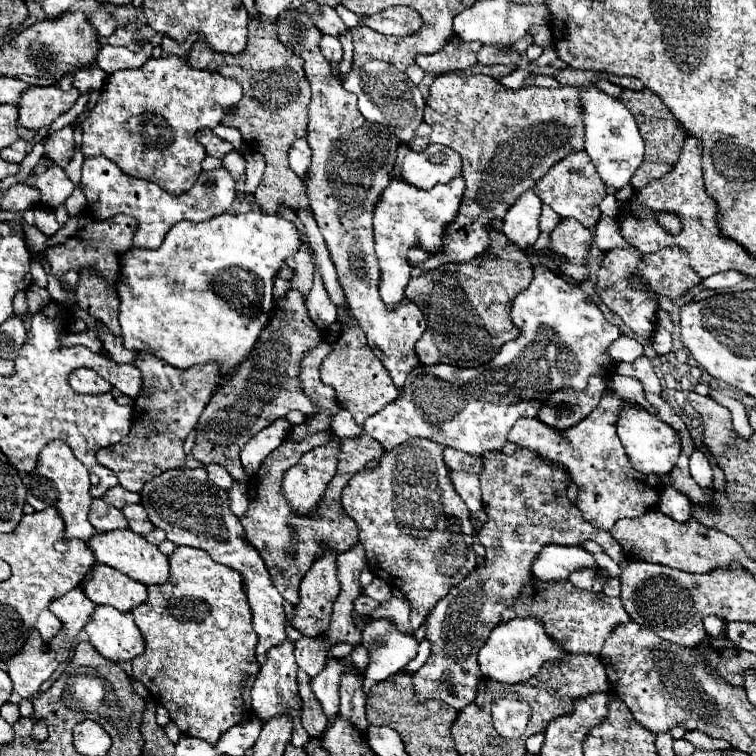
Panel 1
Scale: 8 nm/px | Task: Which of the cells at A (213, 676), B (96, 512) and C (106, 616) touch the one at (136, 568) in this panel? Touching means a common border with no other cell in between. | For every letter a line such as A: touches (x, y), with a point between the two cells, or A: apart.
A: touches (168, 575)
B: touches (112, 531)
C: apart

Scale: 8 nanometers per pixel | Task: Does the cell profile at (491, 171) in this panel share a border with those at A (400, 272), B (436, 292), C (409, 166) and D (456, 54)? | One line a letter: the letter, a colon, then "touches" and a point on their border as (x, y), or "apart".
A: touches (456, 216)
B: touches (462, 262)
C: touches (454, 151)
D: touches (451, 71)

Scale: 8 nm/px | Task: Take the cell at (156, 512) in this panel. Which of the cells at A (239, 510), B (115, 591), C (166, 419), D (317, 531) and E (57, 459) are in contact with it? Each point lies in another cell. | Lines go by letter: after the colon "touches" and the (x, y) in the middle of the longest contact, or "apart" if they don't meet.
A: touches (230, 508)
B: apart
C: touches (159, 475)
D: touches (262, 559)
E: apart

